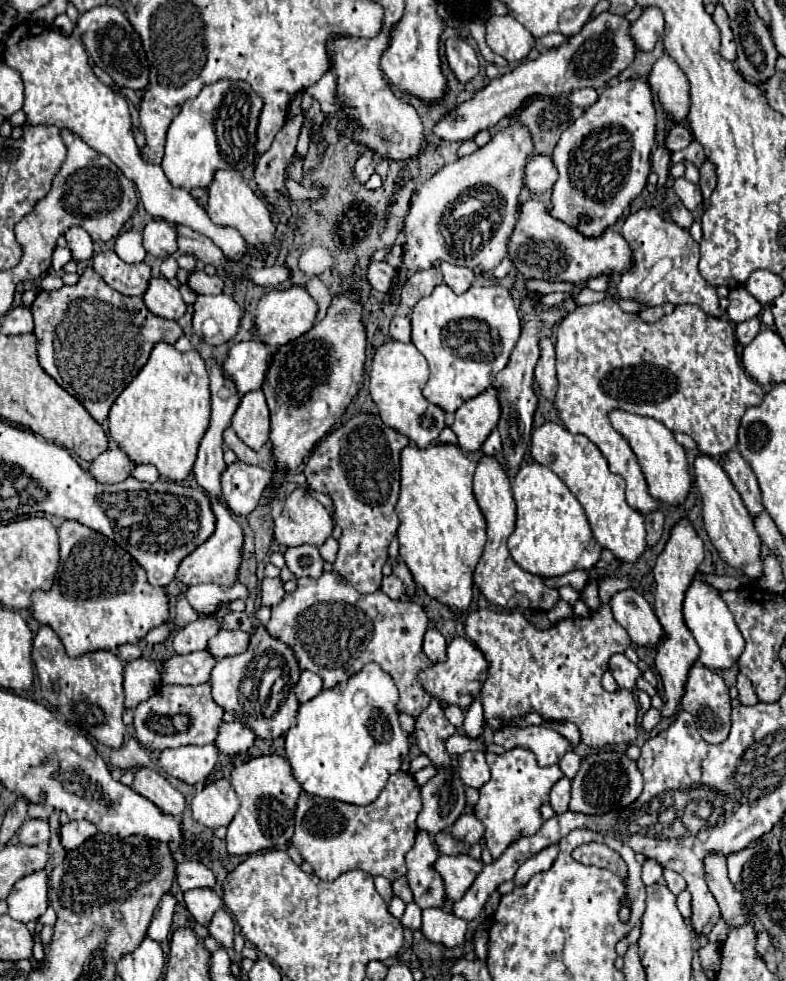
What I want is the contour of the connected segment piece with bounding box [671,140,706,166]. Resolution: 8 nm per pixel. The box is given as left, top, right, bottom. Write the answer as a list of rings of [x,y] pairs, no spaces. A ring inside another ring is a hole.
[[[694,140],[688,148],[684,148],[684,150],[673,153],[671,156],[672,164],[680,162],[680,157],[681,162],[685,158],[688,158],[688,160],[690,160],[690,162],[694,162],[696,166],[700,166],[700,164],[706,160],[706,158],[704,158],[704,152],[702,152],[702,146],[700,146],[696,140]]]

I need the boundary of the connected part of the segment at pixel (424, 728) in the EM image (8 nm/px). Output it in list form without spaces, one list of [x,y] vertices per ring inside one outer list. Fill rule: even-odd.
[[[432,700],[428,708],[416,718],[412,736],[420,752],[426,754],[436,768],[444,768],[444,766],[452,766],[452,758],[444,750],[444,740],[454,732],[460,730],[452,728],[452,724],[444,718],[442,706],[436,700]]]

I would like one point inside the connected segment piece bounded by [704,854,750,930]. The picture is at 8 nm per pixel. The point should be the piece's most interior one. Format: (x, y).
(731, 902)

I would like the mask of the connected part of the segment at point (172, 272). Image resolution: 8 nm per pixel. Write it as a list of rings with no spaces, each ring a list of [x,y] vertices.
[[[168,256],[168,258],[160,264],[160,272],[162,272],[168,280],[172,280],[172,278],[176,276],[176,272],[178,272],[178,264],[176,264],[174,256]]]

